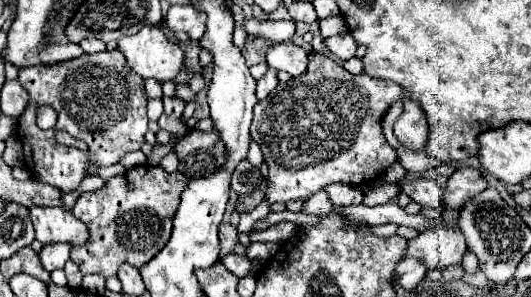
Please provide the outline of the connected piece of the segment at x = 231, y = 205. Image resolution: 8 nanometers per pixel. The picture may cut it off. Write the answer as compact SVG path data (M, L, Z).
M231 192L231 196L229 196L229 202L227 202L227 210L225 210L225 216L223 216L223 222L221 222L221 226L219 226L219 238L221 238L221 256L225 256L225 254L229 254L231 250L233 250L233 246L235 246L235 242L237 242L237 228L233 228L231 226L231 214L233 214L233 210L235 210L235 202L237 202L237 194L235 192Z

